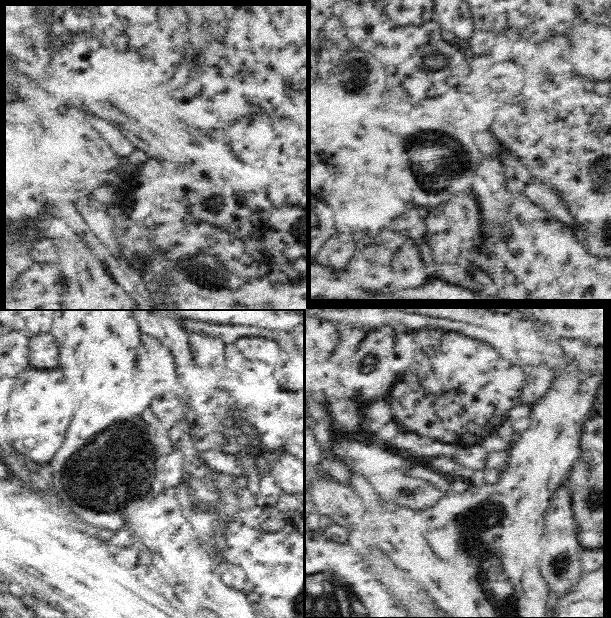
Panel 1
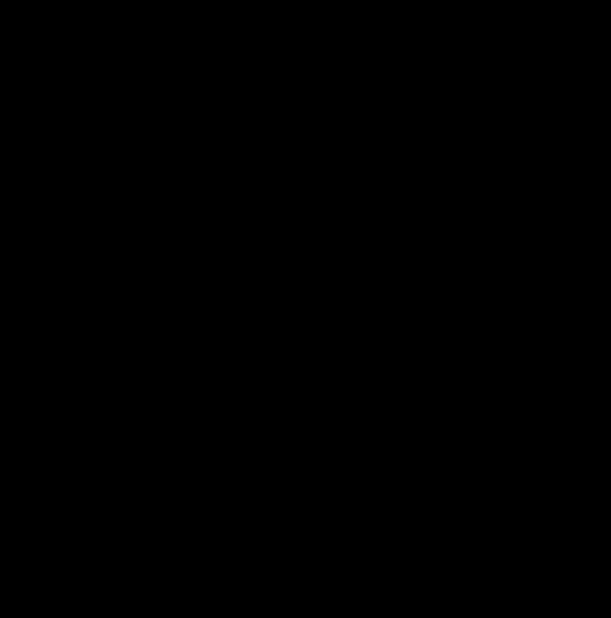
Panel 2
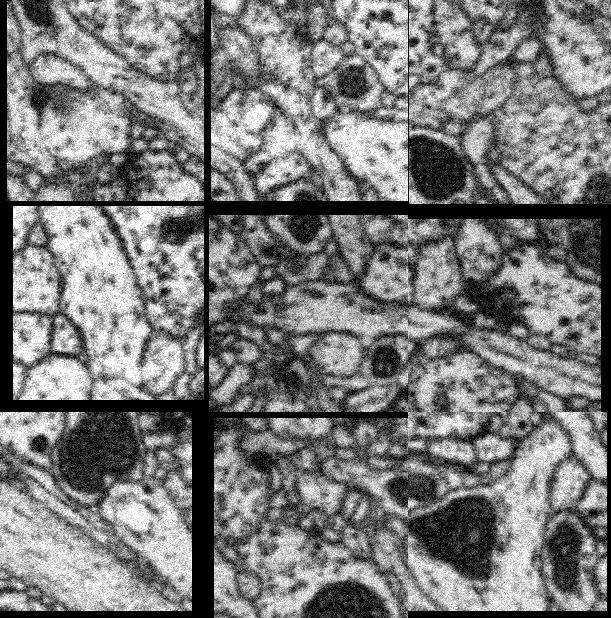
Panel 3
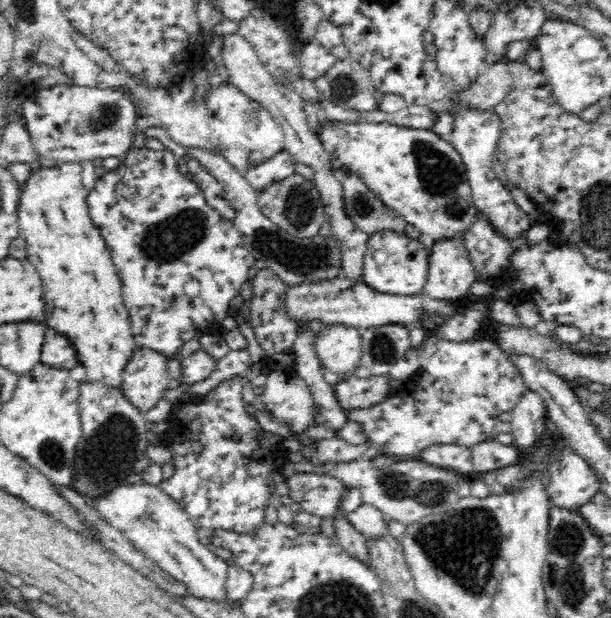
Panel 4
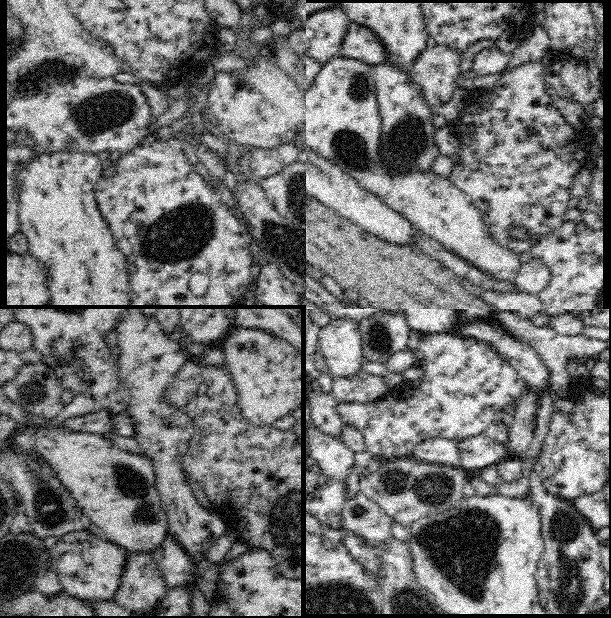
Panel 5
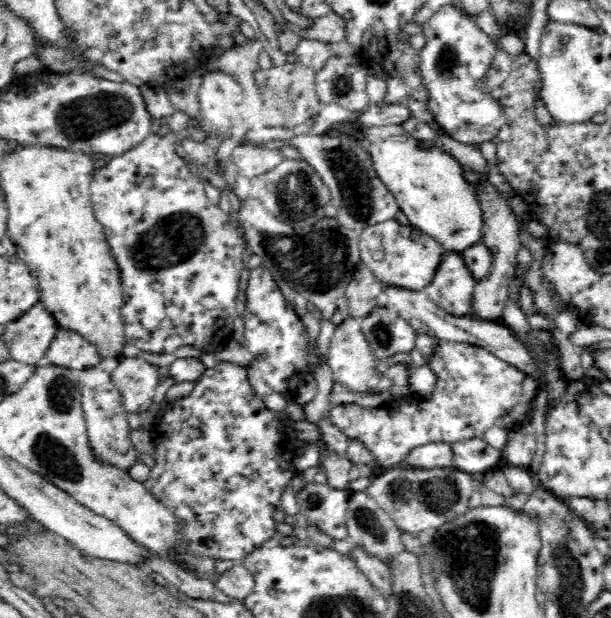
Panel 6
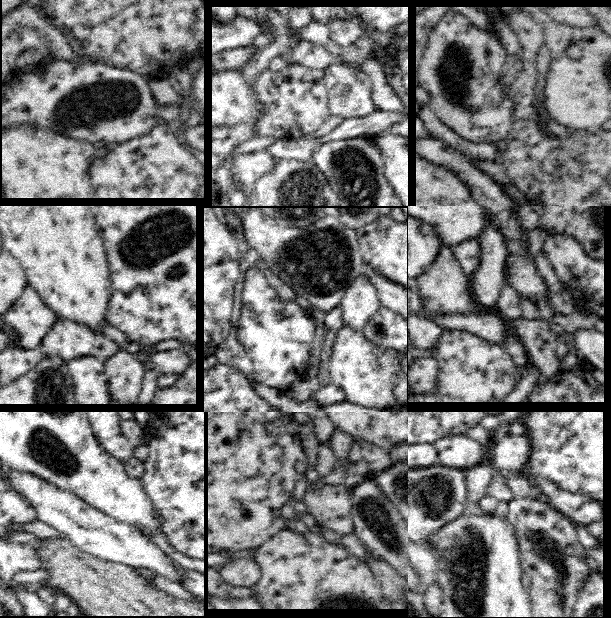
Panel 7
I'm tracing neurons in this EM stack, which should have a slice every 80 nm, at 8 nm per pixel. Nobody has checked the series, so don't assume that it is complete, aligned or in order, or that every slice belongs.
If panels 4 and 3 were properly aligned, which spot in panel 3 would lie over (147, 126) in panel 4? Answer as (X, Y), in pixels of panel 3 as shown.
(154, 121)

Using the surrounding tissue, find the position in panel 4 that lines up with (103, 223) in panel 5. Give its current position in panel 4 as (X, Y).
(96, 227)

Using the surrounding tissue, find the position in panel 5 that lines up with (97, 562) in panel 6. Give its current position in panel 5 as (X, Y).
(394, 255)

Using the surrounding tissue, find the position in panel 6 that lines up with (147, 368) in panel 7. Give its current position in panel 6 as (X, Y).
(155, 376)

